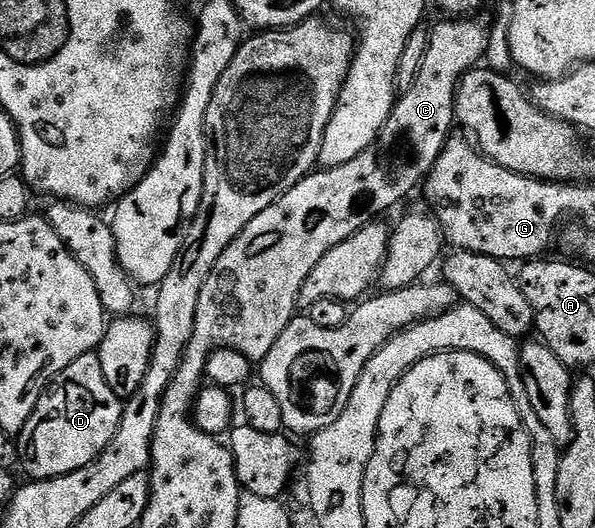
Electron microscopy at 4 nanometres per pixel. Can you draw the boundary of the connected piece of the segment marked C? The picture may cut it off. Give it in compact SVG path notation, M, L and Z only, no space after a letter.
M459 16L430 27L425 60L421 60L421 72L417 72L417 80L413 80L411 87L398 95L387 123L383 125L375 142L345 164L316 169L293 188L289 188L289 192L285 192L276 202L269 204L261 216L249 220L241 236L237 236L233 244L225 248L209 280L205 280L205 288L201 288L195 336L190 344L192 351L196 350L200 356L206 355L209 350L207 342L215 342L211 344L216 347L228 346L244 352L259 350L260 355L267 354L269 348L277 344L277 336L281 336L292 318L296 317L301 284L305 284L309 272L317 268L321 256L337 248L337 244L349 240L363 226L376 221L386 210L393 209L418 186L420 189L421 183L441 156L443 145L452 137L451 126L456 125L455 92L459 82L482 63L479 61L487 50L487 26L479 20L475 16Z

